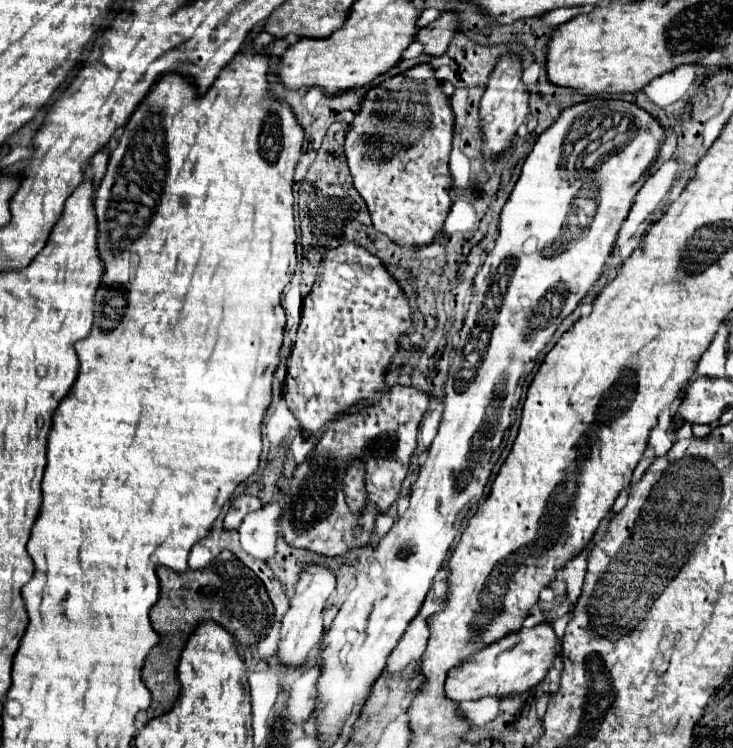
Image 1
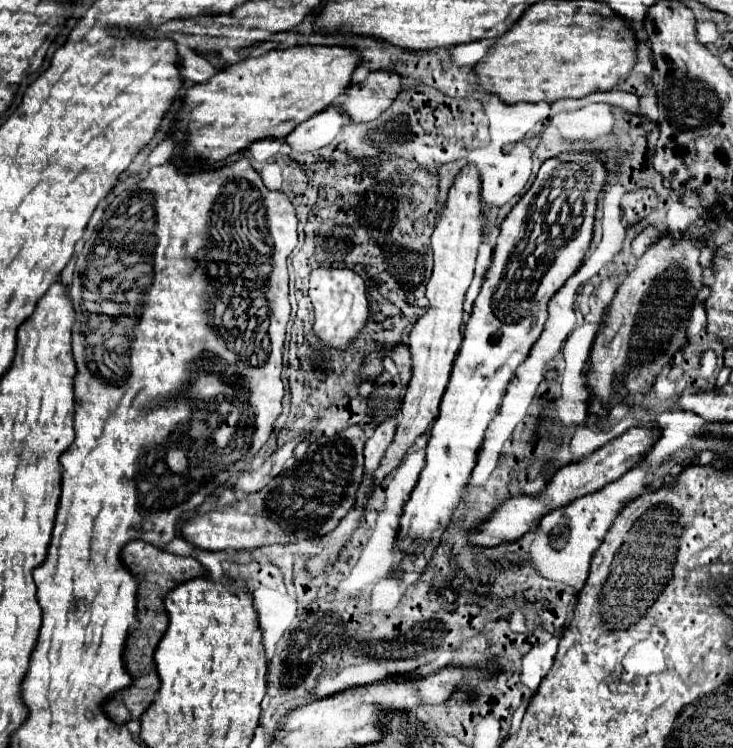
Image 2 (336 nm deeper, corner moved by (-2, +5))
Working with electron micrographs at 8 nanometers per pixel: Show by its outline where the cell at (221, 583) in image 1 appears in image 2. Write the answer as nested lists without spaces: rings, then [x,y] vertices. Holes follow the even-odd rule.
[[[130,541],[122,551],[120,559],[124,567],[138,579],[138,593],[136,593],[136,619],[138,627],[130,631],[126,645],[124,645],[124,665],[128,675],[132,677],[132,683],[128,689],[118,691],[114,699],[108,699],[104,703],[104,713],[108,715],[110,721],[122,725],[132,719],[140,719],[140,715],[146,711],[146,707],[154,701],[156,691],[160,687],[160,679],[154,667],[154,651],[156,645],[162,639],[162,633],[166,633],[168,627],[168,615],[164,609],[164,595],[174,589],[176,585],[206,575],[206,569],[192,557],[176,557],[172,553],[166,553],[150,543],[144,541]],[[156,559],[156,561],[154,561]]]

